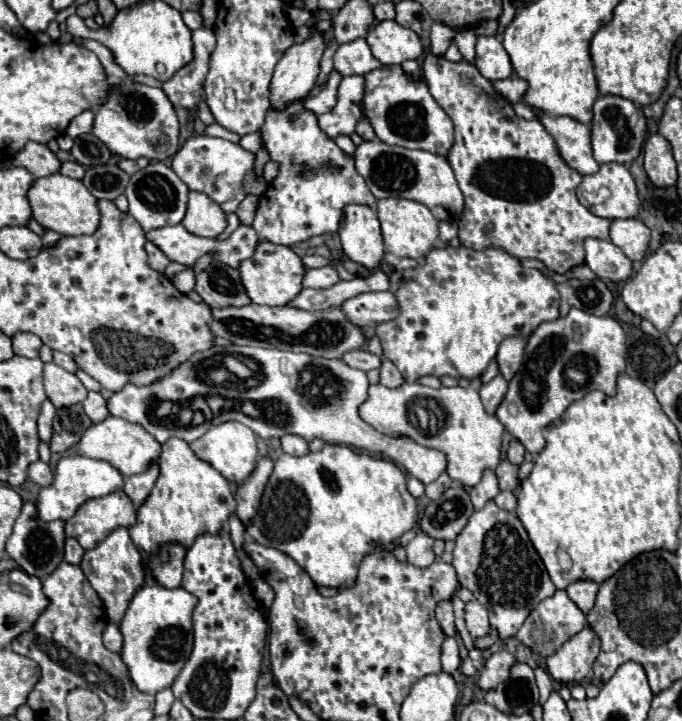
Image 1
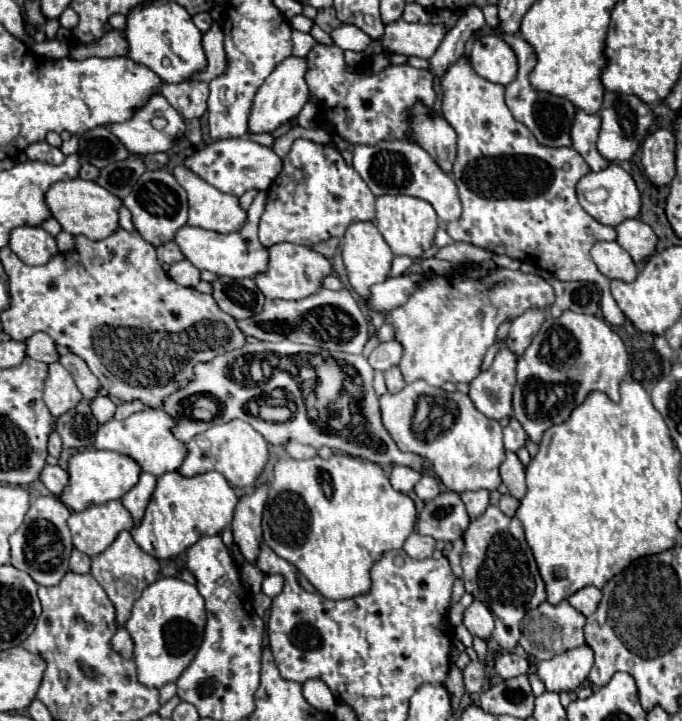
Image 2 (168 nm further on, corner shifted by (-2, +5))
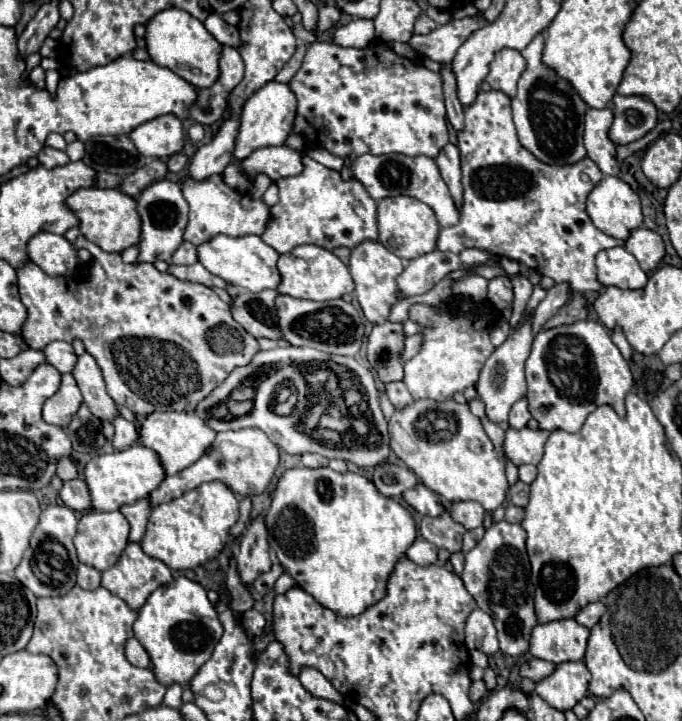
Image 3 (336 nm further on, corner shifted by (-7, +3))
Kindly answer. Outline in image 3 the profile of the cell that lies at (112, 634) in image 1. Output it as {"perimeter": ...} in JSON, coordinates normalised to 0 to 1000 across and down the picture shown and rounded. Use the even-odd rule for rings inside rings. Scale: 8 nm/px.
{"perimeter":[[[189,885],[189,888],[183,890],[183,910],[186,910],[186,915],[189,915],[195,924],[221,926],[218,907],[213,904],[213,899],[210,899],[198,885]]]}

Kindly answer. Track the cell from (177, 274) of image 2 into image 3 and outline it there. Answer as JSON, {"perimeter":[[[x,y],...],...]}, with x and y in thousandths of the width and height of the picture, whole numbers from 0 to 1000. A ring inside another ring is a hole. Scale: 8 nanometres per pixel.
{"perimeter":[[[292,363],[280,366],[280,369],[251,369],[248,377],[254,383],[260,383],[262,388],[274,388],[274,391],[289,391],[289,394],[301,394],[301,397],[330,397],[330,388],[321,383],[312,383],[309,377],[304,377]]]}

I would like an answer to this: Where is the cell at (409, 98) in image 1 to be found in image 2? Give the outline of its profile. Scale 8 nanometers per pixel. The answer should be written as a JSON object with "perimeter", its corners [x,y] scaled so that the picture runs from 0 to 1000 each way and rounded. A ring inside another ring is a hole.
{"perimeter":[[[610,144],[601,158],[604,194],[610,194],[639,222],[639,227],[660,241],[669,219],[669,183],[642,155],[628,158],[619,144]]]}

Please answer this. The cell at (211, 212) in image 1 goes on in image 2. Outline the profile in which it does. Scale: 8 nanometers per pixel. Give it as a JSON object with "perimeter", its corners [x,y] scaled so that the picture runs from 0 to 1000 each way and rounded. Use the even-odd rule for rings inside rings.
{"perimeter":[[[258,230],[252,241],[276,269],[276,286],[279,286],[276,311],[279,313],[302,316],[302,319],[314,319],[314,322],[326,322],[326,325],[346,322],[355,316],[355,311],[361,308],[361,291],[355,291],[355,286],[349,283],[349,275],[343,275],[337,269],[326,269],[320,261],[314,261],[302,250],[290,247],[290,241],[276,236],[273,230]]]}

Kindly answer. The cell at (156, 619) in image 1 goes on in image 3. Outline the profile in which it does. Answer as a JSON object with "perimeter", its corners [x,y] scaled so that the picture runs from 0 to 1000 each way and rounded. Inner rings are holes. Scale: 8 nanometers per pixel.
{"perimeter":[[[265,799],[242,813],[233,813],[210,838],[195,865],[198,885],[216,902],[224,924],[227,943],[239,951],[271,951],[286,932],[309,913],[315,893],[327,879],[312,838],[295,810]]]}

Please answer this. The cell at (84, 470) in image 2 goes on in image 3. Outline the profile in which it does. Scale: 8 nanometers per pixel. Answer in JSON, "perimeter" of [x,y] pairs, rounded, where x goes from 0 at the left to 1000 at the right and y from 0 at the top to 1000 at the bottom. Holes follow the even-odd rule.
{"perimeter":[[[195,616],[186,624],[169,624],[163,630],[148,630],[133,635],[122,657],[133,685],[133,705],[145,710],[166,710],[174,707],[180,699],[195,699],[204,691],[218,688],[233,674],[233,666],[242,663],[239,646],[233,644],[227,627],[204,616]]]}

